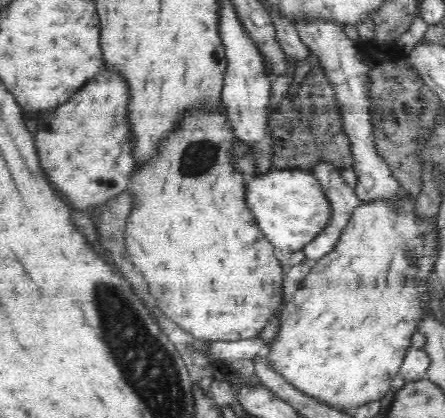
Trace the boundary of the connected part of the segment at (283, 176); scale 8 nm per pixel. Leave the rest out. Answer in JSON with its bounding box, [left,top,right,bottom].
[247,170,334,254]

